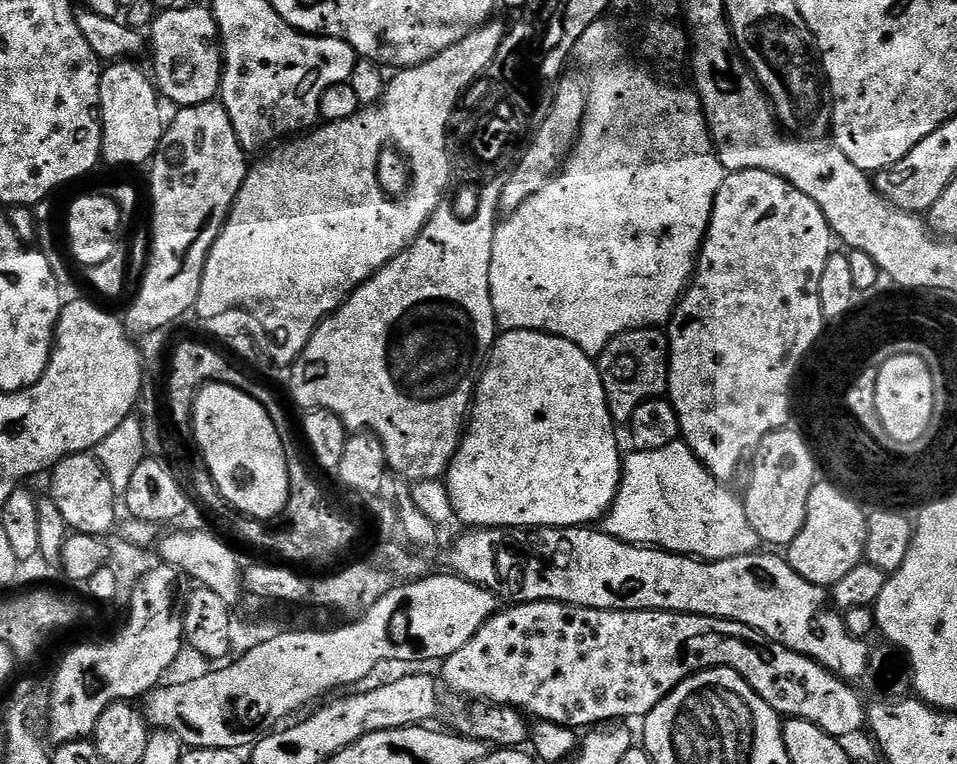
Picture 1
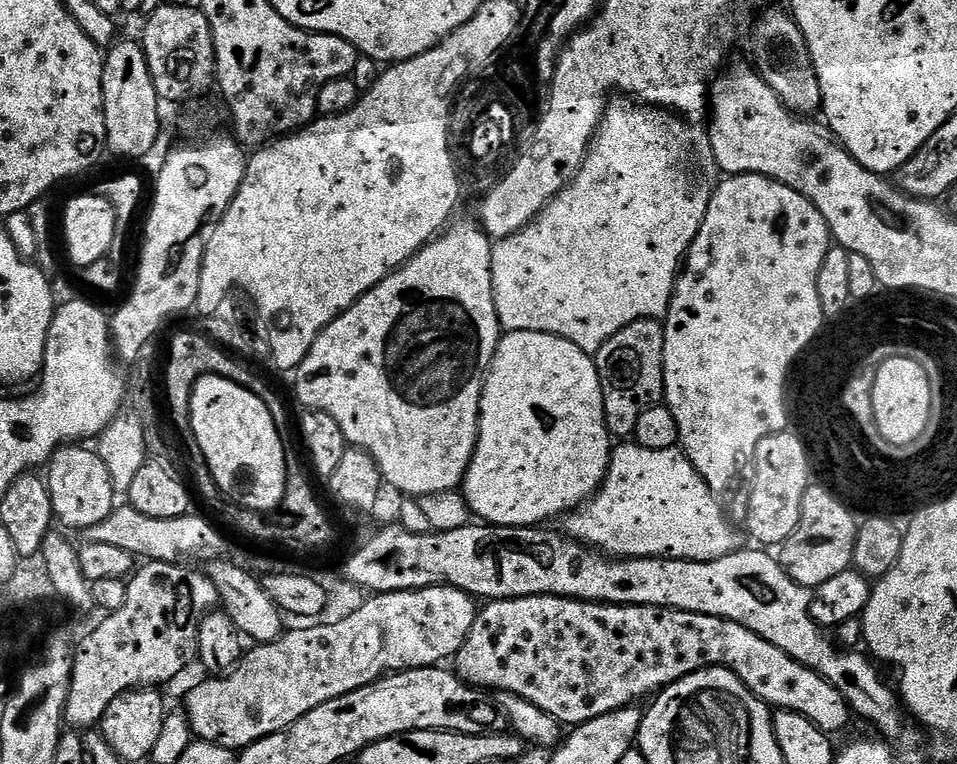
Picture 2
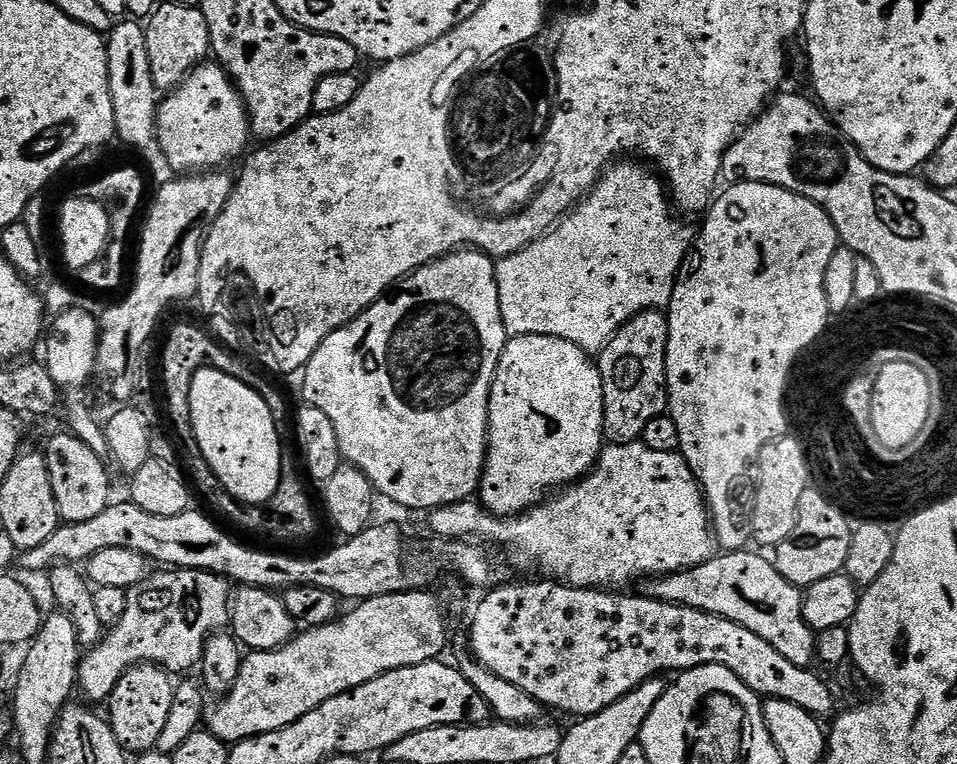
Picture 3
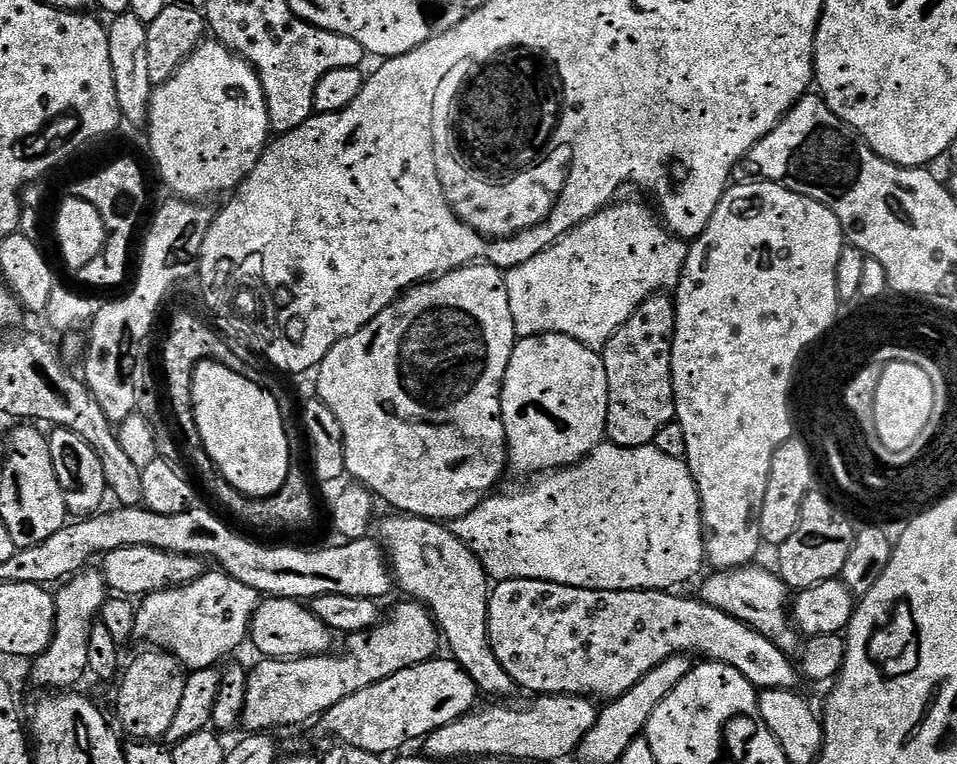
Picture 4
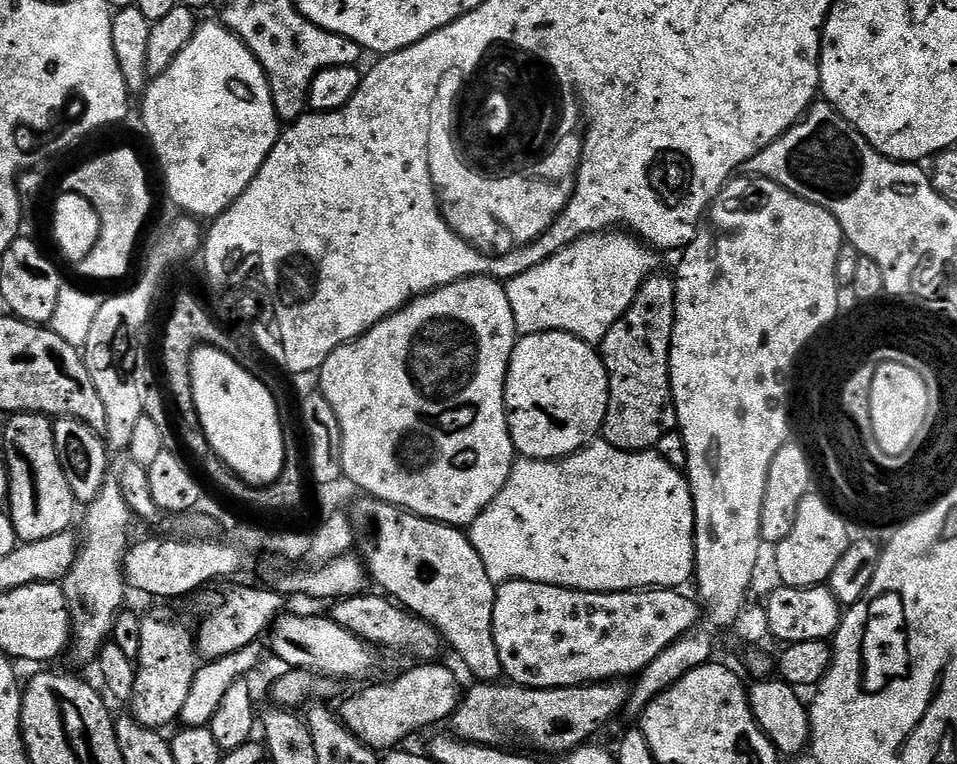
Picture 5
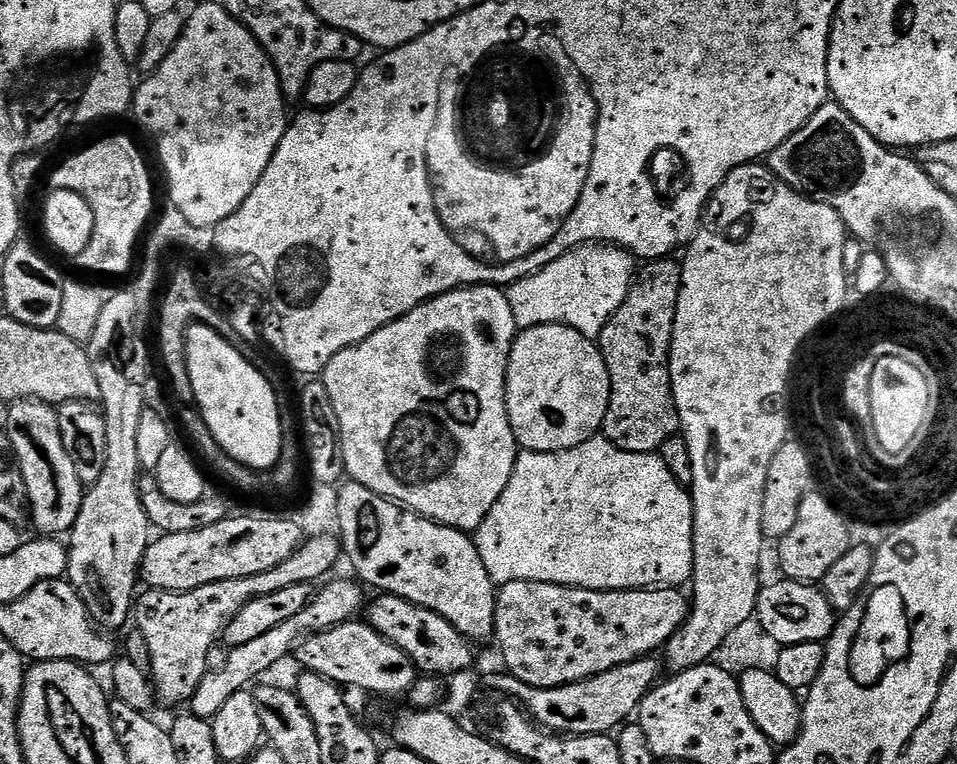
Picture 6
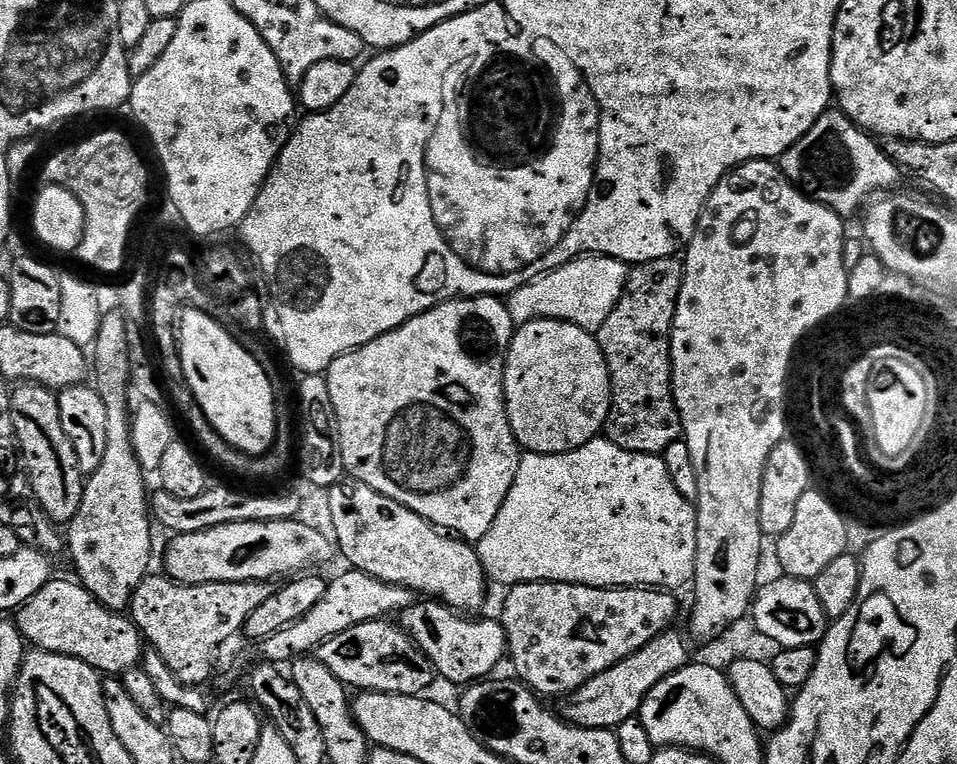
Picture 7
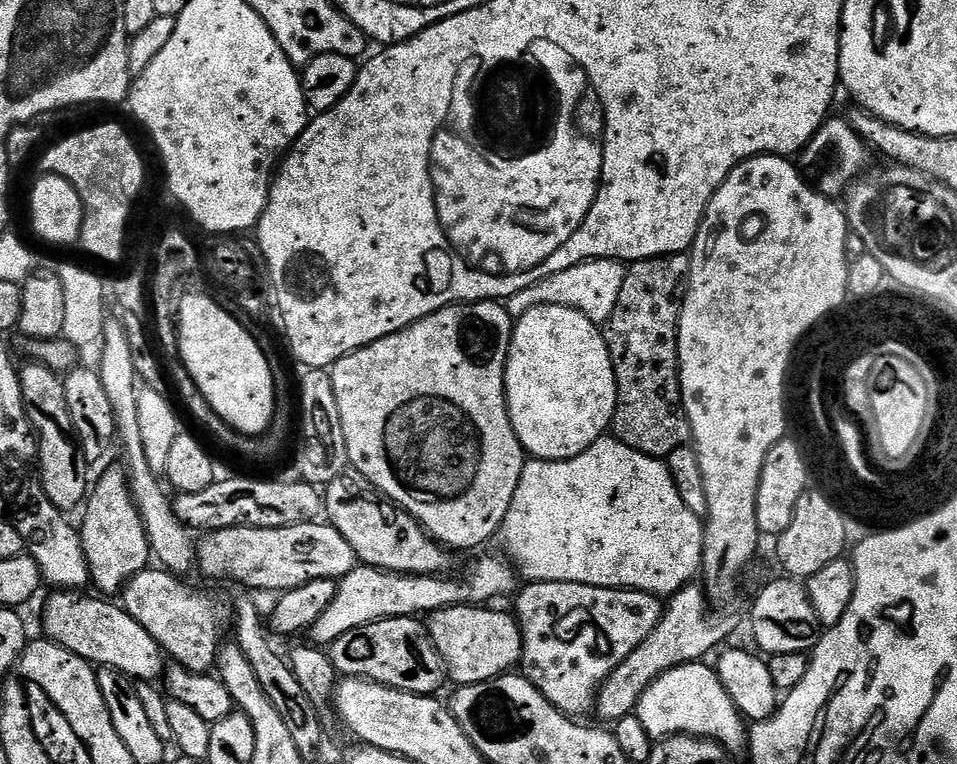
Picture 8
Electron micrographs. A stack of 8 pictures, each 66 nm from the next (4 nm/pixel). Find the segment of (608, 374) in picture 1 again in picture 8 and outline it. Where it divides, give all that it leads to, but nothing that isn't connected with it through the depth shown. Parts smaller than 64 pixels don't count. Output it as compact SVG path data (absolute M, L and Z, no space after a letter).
M691 255L659 256L627 265L618 306L603 329L616 375L616 409L611 431L628 448L667 458L692 438L680 389L678 326L692 273Z

